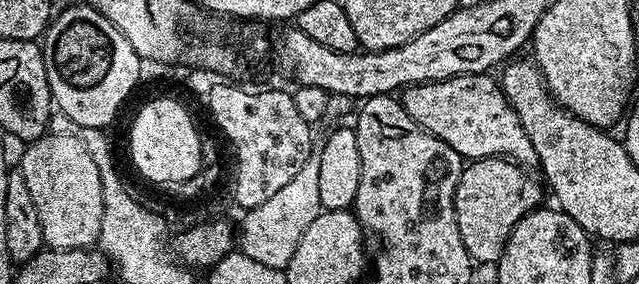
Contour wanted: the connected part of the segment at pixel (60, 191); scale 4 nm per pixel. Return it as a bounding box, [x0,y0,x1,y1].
[21,131,103,249]

